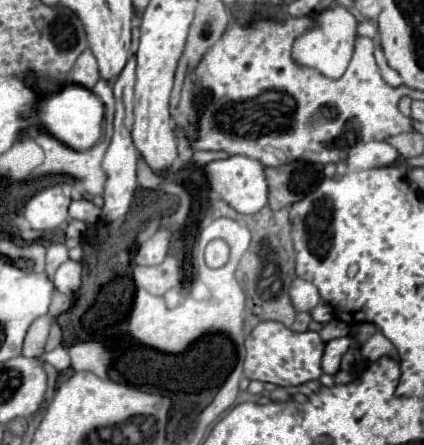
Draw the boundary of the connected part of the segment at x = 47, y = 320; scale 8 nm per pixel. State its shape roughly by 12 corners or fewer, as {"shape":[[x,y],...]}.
{"shape":[[51,316],[29,326],[23,356],[39,358],[45,352]]}

